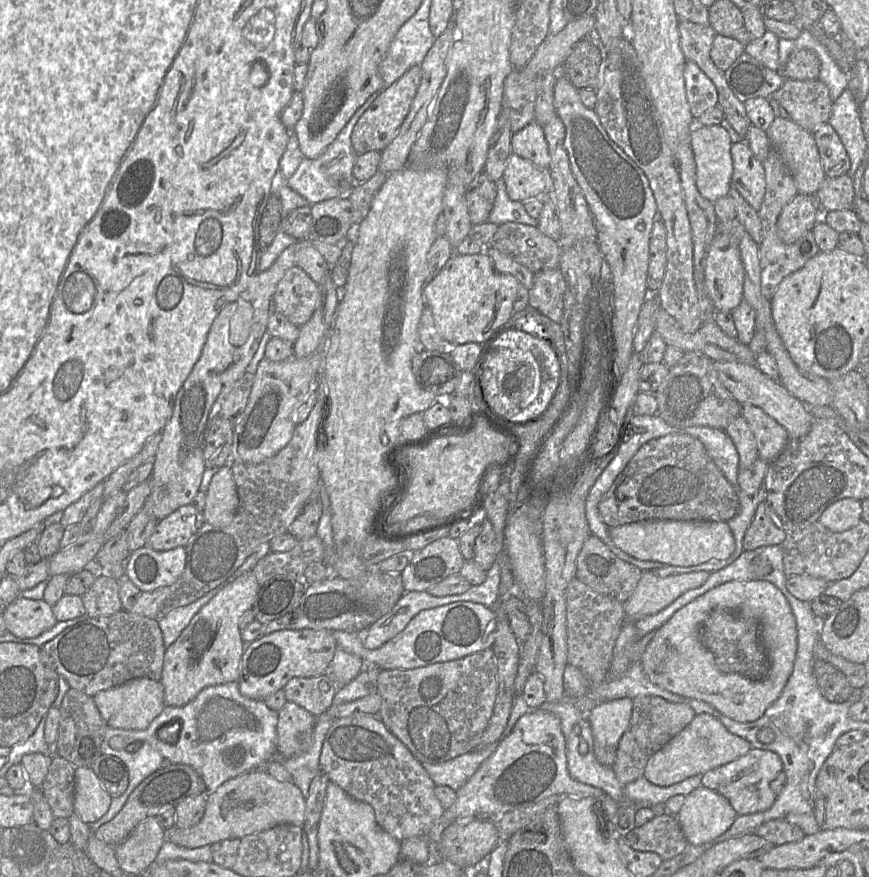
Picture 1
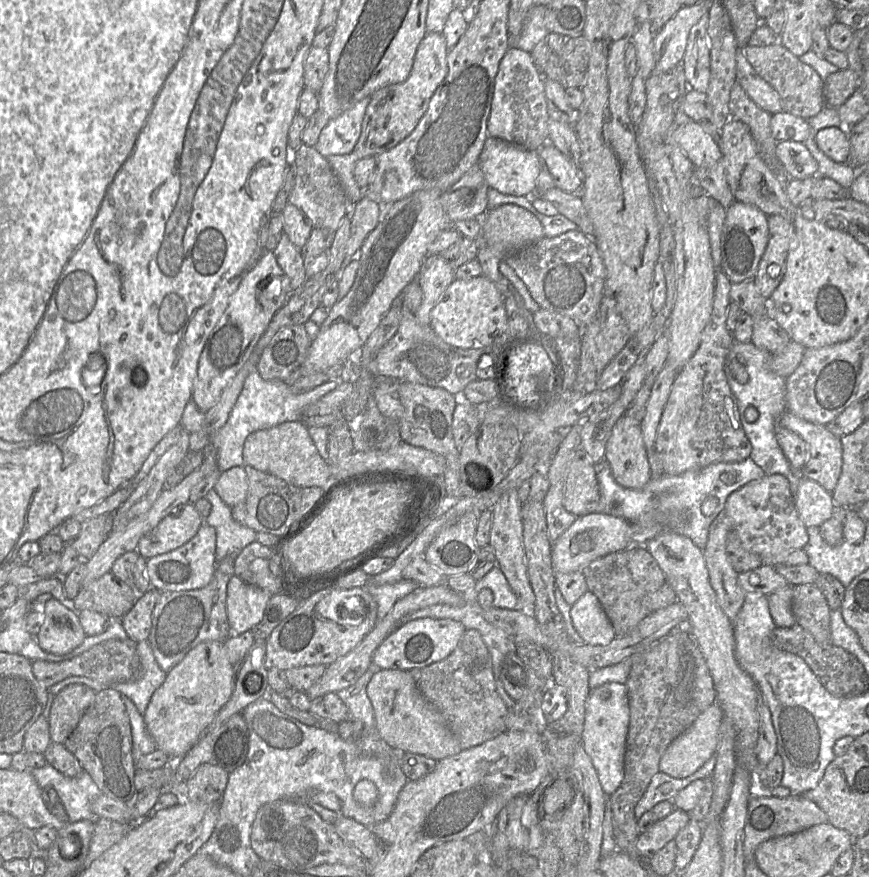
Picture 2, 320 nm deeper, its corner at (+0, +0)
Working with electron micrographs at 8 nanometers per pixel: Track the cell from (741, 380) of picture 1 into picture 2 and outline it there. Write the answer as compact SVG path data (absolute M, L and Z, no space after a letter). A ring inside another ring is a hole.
M789 411L780 417L780 424L796 434L806 443L808 458L802 467L803 476L819 483L825 490L832 493L835 489L842 470L842 445L840 438L831 433L826 425L808 422Z

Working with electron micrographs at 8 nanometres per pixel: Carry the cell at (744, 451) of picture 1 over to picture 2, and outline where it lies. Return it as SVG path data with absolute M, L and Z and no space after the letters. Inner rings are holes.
M781 474L764 475L732 492L724 511L745 549L757 554L762 565L785 565L785 557L792 550L804 548L809 541L807 527L798 514L789 482Z

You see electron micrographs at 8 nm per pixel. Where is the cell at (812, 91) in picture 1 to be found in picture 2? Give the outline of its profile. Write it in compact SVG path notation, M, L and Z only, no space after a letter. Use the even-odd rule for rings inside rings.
M742 48L736 52L736 78L736 82L761 109L771 114L783 111L780 95L757 74Z

